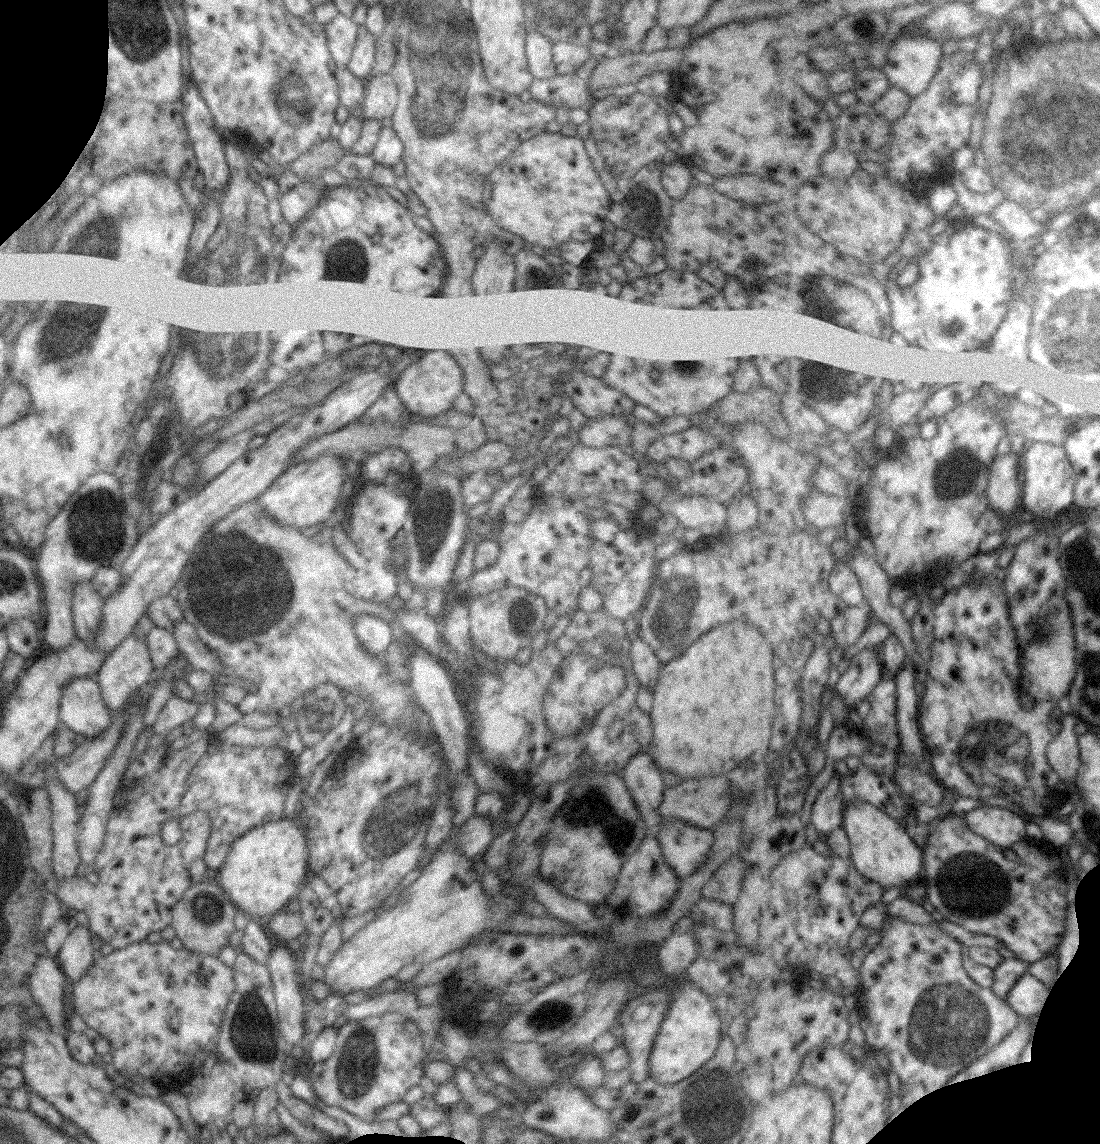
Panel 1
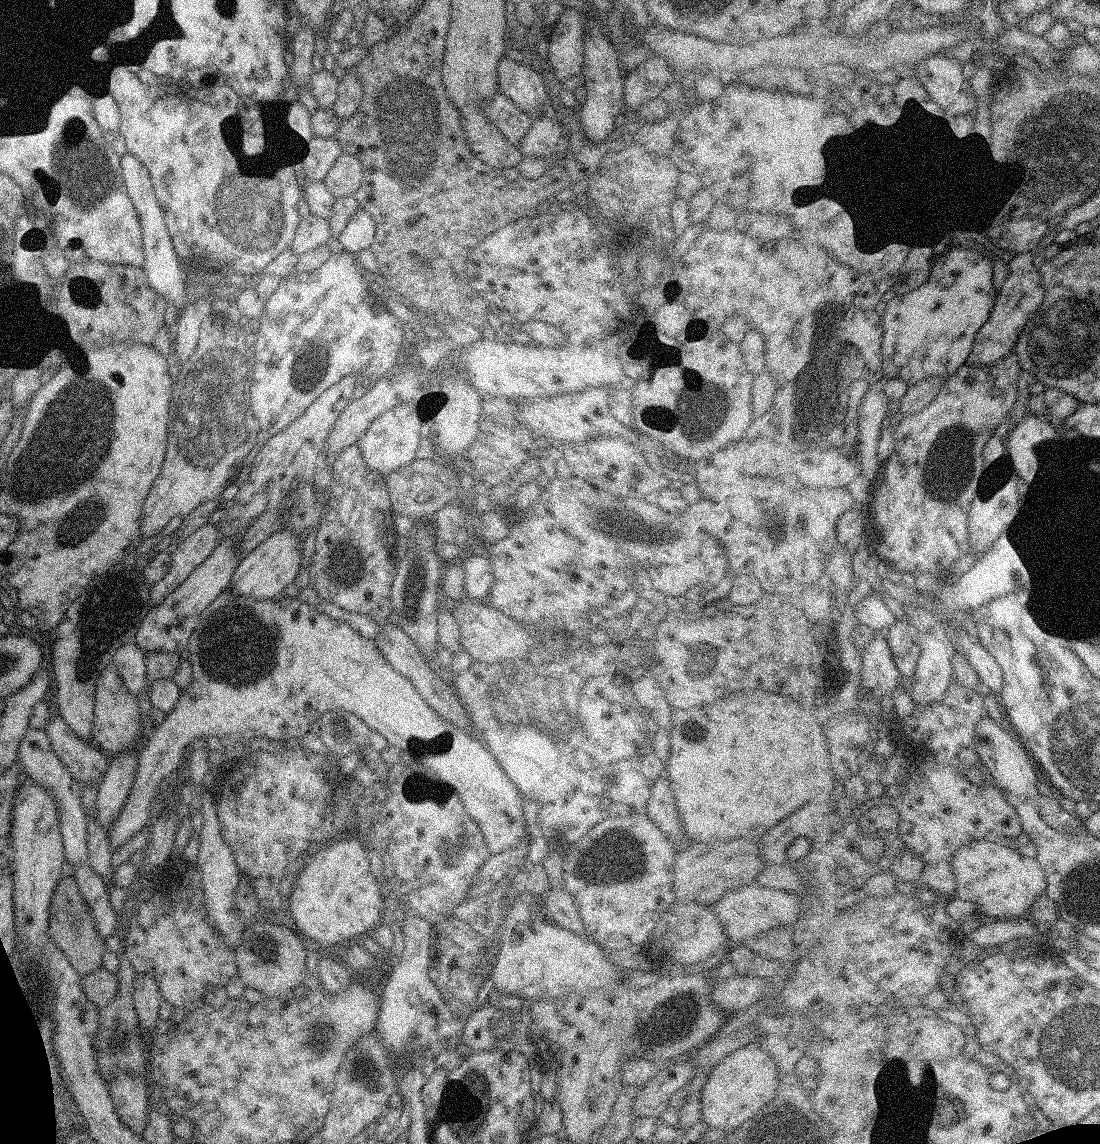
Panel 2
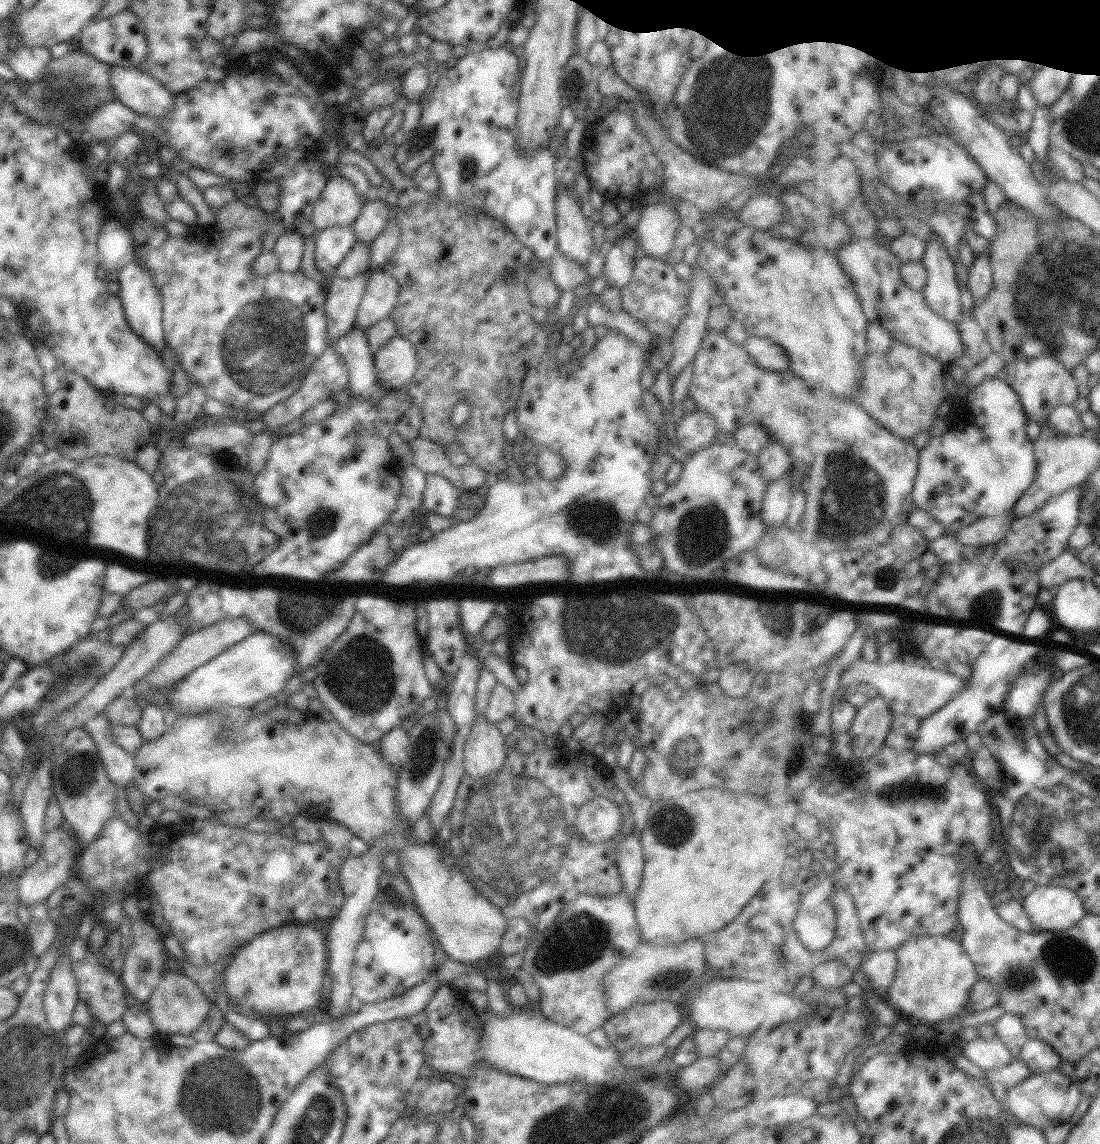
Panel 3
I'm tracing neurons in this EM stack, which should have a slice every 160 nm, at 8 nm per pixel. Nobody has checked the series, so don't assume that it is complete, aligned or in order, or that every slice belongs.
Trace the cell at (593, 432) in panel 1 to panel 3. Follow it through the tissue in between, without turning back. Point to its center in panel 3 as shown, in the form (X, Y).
(591, 412)

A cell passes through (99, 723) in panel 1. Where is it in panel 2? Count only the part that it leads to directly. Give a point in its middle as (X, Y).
(86, 764)

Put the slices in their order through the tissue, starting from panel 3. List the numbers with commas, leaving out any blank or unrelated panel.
3, 2, 1

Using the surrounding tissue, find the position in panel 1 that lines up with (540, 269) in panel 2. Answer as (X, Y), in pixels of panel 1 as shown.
(554, 191)

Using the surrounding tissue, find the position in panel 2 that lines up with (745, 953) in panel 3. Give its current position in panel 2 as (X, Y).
(797, 865)

